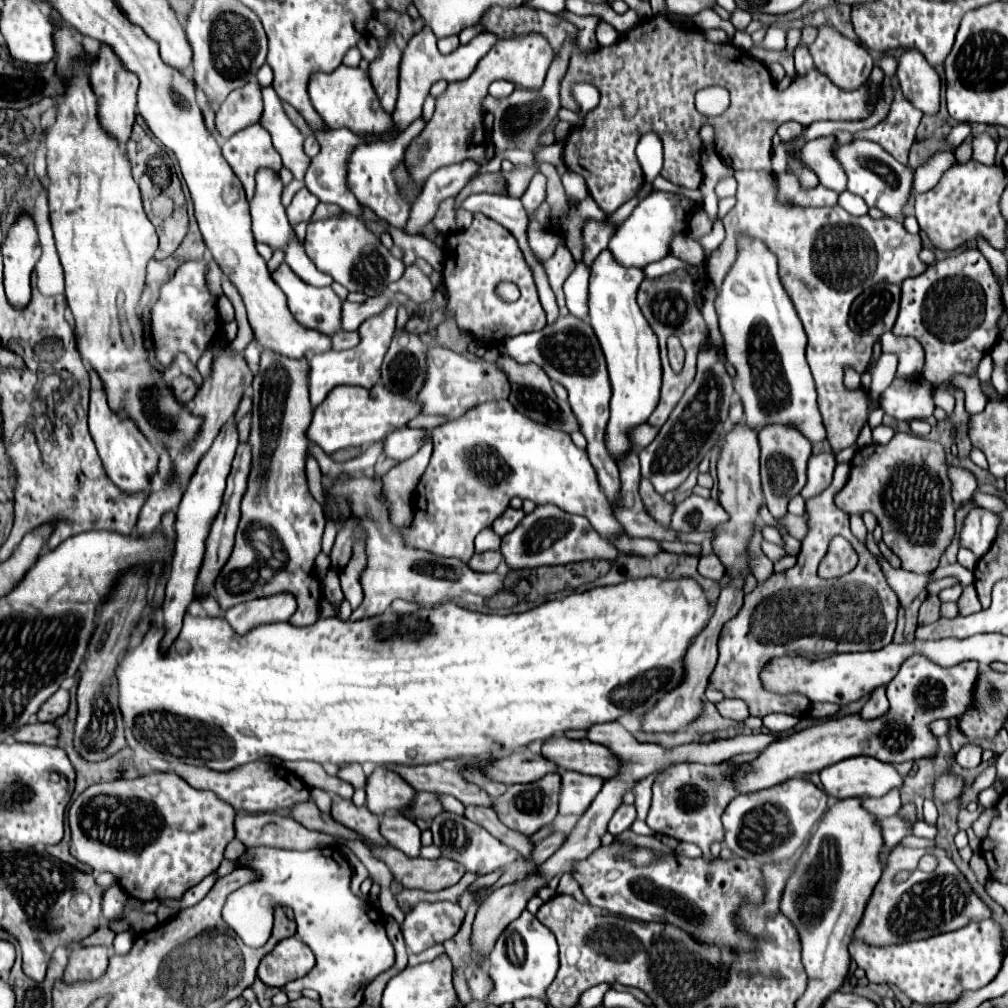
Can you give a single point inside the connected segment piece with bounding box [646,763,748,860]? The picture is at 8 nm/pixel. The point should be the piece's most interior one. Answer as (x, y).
(689, 799)

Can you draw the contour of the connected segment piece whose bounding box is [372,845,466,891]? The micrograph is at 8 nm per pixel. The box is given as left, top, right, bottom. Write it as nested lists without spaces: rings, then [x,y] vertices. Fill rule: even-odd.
[[[388,845],[388,851],[384,851],[384,855],[376,855],[376,851],[372,851],[372,855],[390,869],[398,883],[422,891],[440,891],[450,885],[456,885],[466,873],[462,865],[446,857],[438,857],[434,861],[422,857],[412,859],[392,845]]]

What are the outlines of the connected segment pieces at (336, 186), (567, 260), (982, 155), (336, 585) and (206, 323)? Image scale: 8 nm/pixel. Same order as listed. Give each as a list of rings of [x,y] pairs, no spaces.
[[[326,129],[326,131],[318,131],[316,139],[320,141],[322,149],[312,159],[312,163],[310,163],[308,171],[306,171],[306,179],[304,179],[306,181],[306,189],[312,195],[316,195],[322,203],[336,203],[344,211],[352,211],[352,215],[362,217],[362,205],[356,201],[356,197],[346,187],[346,161],[348,161],[350,153],[352,153],[352,147],[356,147],[362,141],[350,129]]]
[[[560,245],[554,253],[554,257],[550,257],[548,261],[544,261],[544,267],[546,267],[546,275],[550,279],[550,285],[552,285],[552,291],[556,293],[556,301],[558,301],[558,307],[564,307],[564,293],[562,293],[562,285],[566,281],[566,277],[574,271],[576,267],[576,261],[572,257],[572,253],[568,251],[566,245]]]
[[[988,133],[974,135],[972,147],[974,147],[974,153],[972,153],[974,161],[984,161],[986,165],[996,163],[996,141]]]
[[[332,568],[328,571],[326,577],[321,581],[321,588],[326,599],[332,599],[332,601],[336,599],[338,603],[344,599],[338,572]]]
[[[206,261],[184,263],[174,277],[162,285],[158,301],[152,305],[152,337],[156,357],[162,367],[168,367],[180,351],[184,351],[192,363],[198,361],[202,351],[210,345],[220,329],[220,315],[216,299],[206,287]]]

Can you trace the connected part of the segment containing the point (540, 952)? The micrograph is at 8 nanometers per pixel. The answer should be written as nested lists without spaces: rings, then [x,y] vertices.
[[[524,909],[520,917],[504,929],[490,953],[488,973],[494,987],[492,995],[488,995],[488,1003],[496,1003],[500,1007],[502,1003],[514,1003],[524,997],[538,997],[546,1001],[546,987],[554,981],[558,967],[558,943],[552,931]]]

